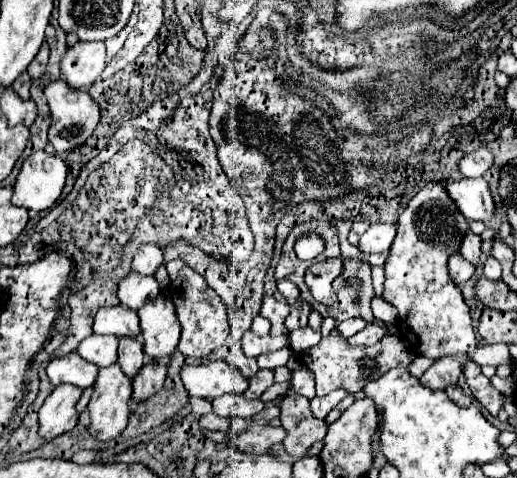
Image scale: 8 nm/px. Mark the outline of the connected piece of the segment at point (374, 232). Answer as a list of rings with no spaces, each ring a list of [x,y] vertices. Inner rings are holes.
[[[371,224],[369,230],[361,236],[359,248],[367,254],[387,254],[395,234],[397,228],[393,224]]]

